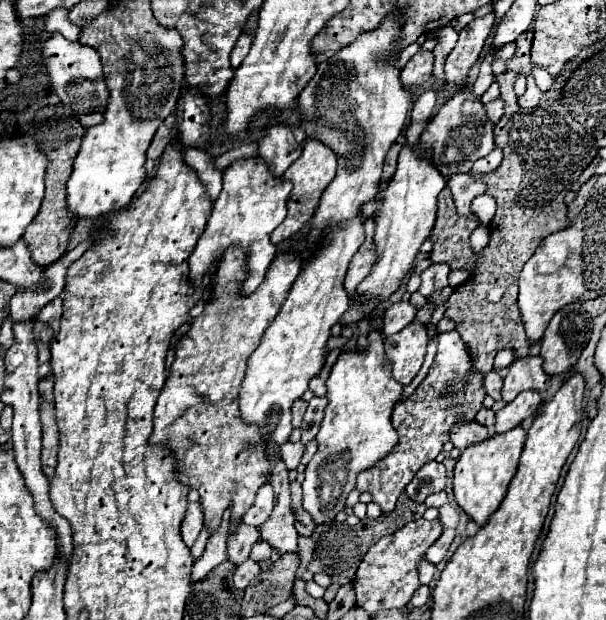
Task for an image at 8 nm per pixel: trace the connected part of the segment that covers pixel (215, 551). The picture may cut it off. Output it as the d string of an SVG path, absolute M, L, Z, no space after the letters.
M226 512L226 516L222 516L220 528L208 538L208 544L204 548L204 554L198 560L194 560L192 572L190 572L190 582L204 580L204 576L210 570L214 570L218 564L222 564L222 562L228 560L228 554L226 554L228 528L230 528L230 512Z

